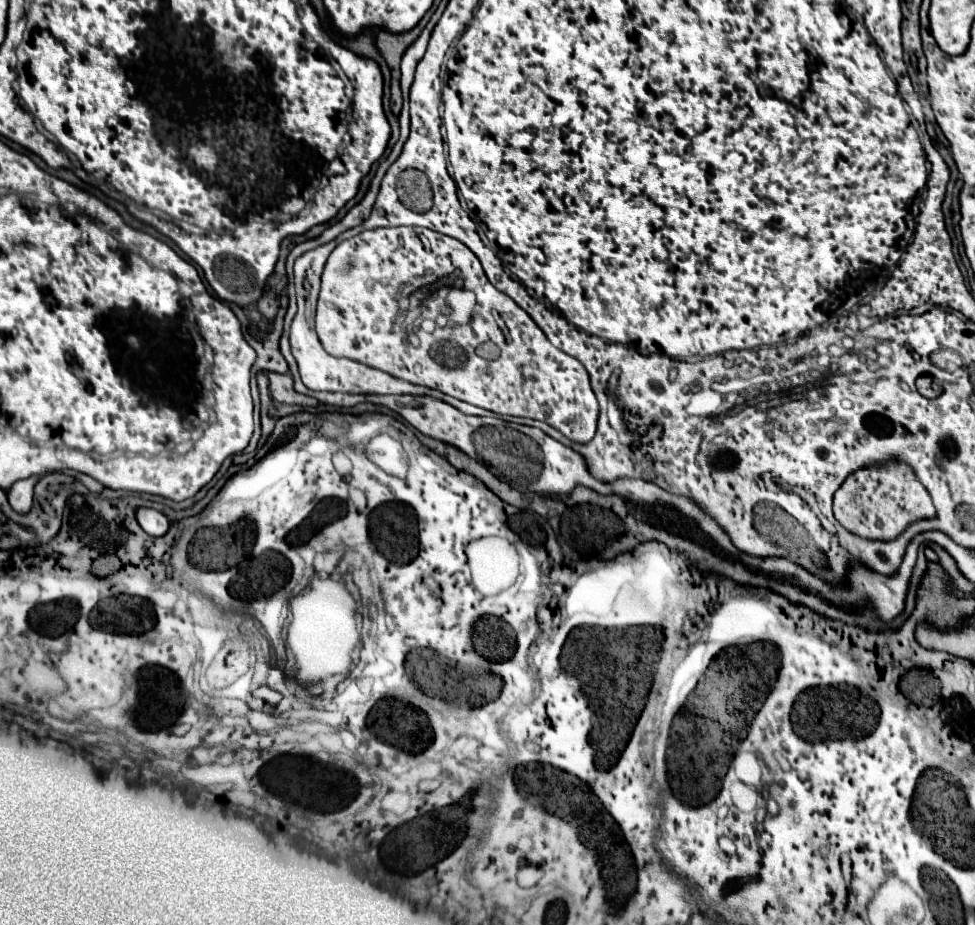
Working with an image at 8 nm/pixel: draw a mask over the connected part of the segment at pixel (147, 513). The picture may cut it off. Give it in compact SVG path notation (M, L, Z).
M142 507L136 511L136 519L138 519L140 527L152 537L162 537L170 527L168 517L156 509L144 509Z

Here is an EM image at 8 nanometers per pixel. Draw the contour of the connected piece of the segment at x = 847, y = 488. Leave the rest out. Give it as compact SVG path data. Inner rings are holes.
M888 463L884 467L866 467L852 473L834 493L836 521L858 537L870 541L894 541L910 523L932 519L936 509L924 485L904 463Z

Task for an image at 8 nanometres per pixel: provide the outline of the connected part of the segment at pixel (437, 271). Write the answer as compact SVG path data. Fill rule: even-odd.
M378 227L378 229L370 229L370 231L362 231L362 233L358 233L358 235L354 235L354 237L350 237L350 239L346 239L346 241L342 241L342 243L338 243L338 245L336 245L336 249L334 249L334 251L332 251L332 253L330 253L330 257L328 257L328 261L326 261L326 267L324 267L324 273L322 273L322 289L320 289L320 297L318 297L318 307L316 307L316 319L314 319L314 321L316 321L316 333L318 333L318 339L320 339L320 343L322 343L322 347L324 347L324 349L326 349L326 351L328 351L328 353L330 353L330 355L334 355L334 357L344 357L344 359L352 359L352 361L358 361L358 363L364 363L364 365L368 365L368 367L374 367L374 369L380 369L380 371L388 371L388 375L394 375L394 377L398 377L398 379L404 379L404 381L410 381L410 383L414 383L414 385L424 385L424 387L430 387L430 389L438 389L438 391L442 391L442 393L446 393L446 395L450 395L450 397L456 397L456 399L460 399L460 401L466 401L466 403L472 403L472 405L476 405L476 407L482 407L482 409L488 409L488 411L494 411L494 413L498 413L498 415L514 415L514 417L530 417L530 419L538 419L538 421L544 421L544 423L548 423L548 425L550 425L550 427L554 427L554 429L558 429L558 431L560 431L560 433L562 433L562 435L564 435L564 437L568 437L568 439L570 439L570 441L574 441L574 443L588 443L588 441L590 441L590 439L592 439L592 437L594 437L594 433L596 433L596 421L598 421L598 413L600 413L600 407L598 407L598 403L596 403L596 395L594 395L594 391L592 391L592 387L590 387L590 377L588 377L588 371L586 371L586 367L584 367L584 365L582 365L582 363L580 363L580 361L578 361L578 359L574 359L574 357L570 357L570 355L566 355L566 353L564 353L564 351L560 351L560 349L556 349L556 347L554 347L554 345L552 345L552 343L550 343L550 341L548 341L548 337L546 337L546 335L544 335L544 333L542 333L542 329L540 329L540 327L538 327L538 325L536 325L536 323L534 323L534 321L532 321L532 317L530 317L530 315L528 315L528 313L526 313L526 311L524 311L524 309L520 309L520 307L518 307L518 305L516 305L516 303L514 303L514 301L512 301L512 299L510 299L510 297L508 297L508 295L504 295L504 293L500 293L500 291L498 291L498 289L494 289L494 287L492 287L492 285L490 285L490 281L489 281L489 280L488 280L488 279L487 279L487 277L486 277L486 275L485 275L485 273L484 273L484 271L482 271L482 265L481 265L481 263L480 263L480 261L479 261L479 260L478 260L478 257L476 257L476 255L474 255L474 253L472 253L472 251L470 251L470 249L468 249L468 247L466 247L466 245L464 245L464 244L463 244L463 243L461 243L461 242L460 242L460 241L458 241L458 240L457 240L457 239L454 239L454 238L452 238L452 237L449 237L449 236L446 236L446 235L442 235L442 233L438 233L438 232L436 232L436 231L432 231L432 229L424 229L424 227ZM444 271L446 271L446 275L450 275L450 273L458 273L458 275L461 275L461 276L462 276L462 279L463 279L463 285L464 285L464 287L465 287L465 288L467 288L467 289L469 289L469 290L471 290L471 291L473 291L473 292L474 292L474 294L475 294L475 296L476 296L476 300L477 300L477 303L476 303L476 307L474 307L474 313L472 313L472 321L470 321L470 323L468 323L468 325L464 325L464 327L460 327L460 325L448 325L448 327L444 327L444 329L436 329L436 328L437 328L437 327L439 327L439 326L438 326L438 325L437 325L437 324L436 324L436 317L437 317L437 316L438 316L438 315L439 315L439 314L438 314L438 310L437 310L437 309L436 309L436 310L430 310L430 309L429 309L429 308L427 308L427 307L426 307L426 294L427 294L427 295L432 295L432 294L434 294L434 293L435 293L435 292L434 292L434 291L432 291L432 290L430 290L430 289L428 289L428 288L426 288L426 287L424 287L424 288L420 288L420 289L418 289L418 287L422 287L422 285L426 285L426 275L444 275ZM414 289L418 289L418 290L417 290L417 291L415 291L415 292L414 292L414 293L413 293L413 294L412 294L412 295L411 295L411 296L410 296L410 305L409 305L409 308L408 308L408 309L407 309L407 311L406 311L406 313L402 313L402 309L400 309L400 307L398 307L398 299L404 299L404 295L408 295L408 293L412 293L412 291L414 291ZM492 309L496 309L496 311L498 311L498 315L500 315L500 317L502 317L502 321L504 321L504 323L506 323L506 327L508 327L508 331L510 331L510 343L506 343L506 339L504 339L504 335L502 335L502 331L500 331L500 329L498 329L498 325L496 325L496 321L494 321L494 317L492 317L492 313L490 313L490 311L492 311ZM488 339L490 339L490 341L494 341L494 343L496 343L496 345L498 345L498 347L500 347L500 357L498 357L498 359L494 359L494 361L486 361L486 359L482 359L482 357L478 357L478 355L476 355L476 347L478 347L478 345L480 345L480 343L482 343L482 341L488 341Z

